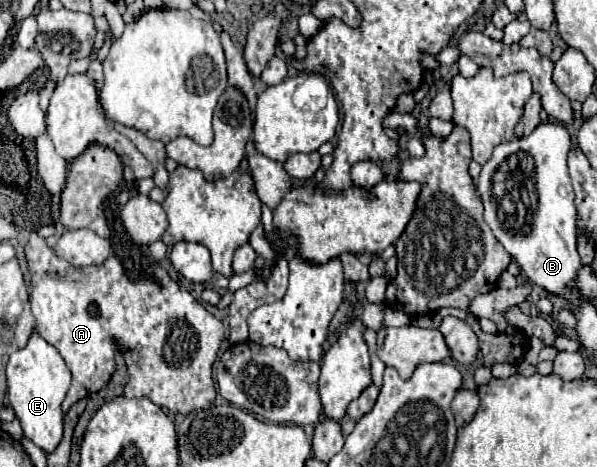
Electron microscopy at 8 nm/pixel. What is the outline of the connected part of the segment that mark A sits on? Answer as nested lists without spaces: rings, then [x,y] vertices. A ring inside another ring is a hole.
[[[39,235],[29,237],[25,245],[25,261],[31,273],[29,301],[31,311],[37,319],[35,329],[41,333],[45,341],[49,341],[61,353],[61,357],[73,373],[73,383],[61,405],[63,413],[79,399],[95,391],[101,391],[109,383],[115,371],[117,349],[123,353],[123,359],[127,363],[127,397],[149,397],[159,407],[181,415],[187,415],[195,409],[205,409],[215,401],[217,393],[211,377],[211,367],[217,359],[219,349],[229,347],[229,341],[225,339],[225,327],[197,299],[193,299],[187,291],[181,291],[181,287],[169,277],[169,273],[161,265],[151,267],[149,275],[141,277],[135,283],[129,281],[129,277],[125,275],[121,261],[117,257],[109,257],[101,265],[85,267],[85,277],[75,277],[77,269],[65,259],[59,259],[55,251],[49,249],[45,239],[41,239]]]

